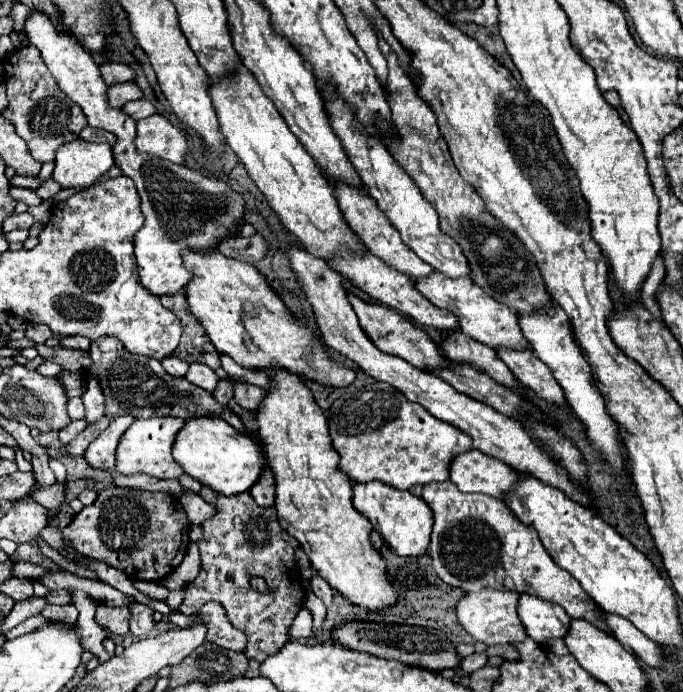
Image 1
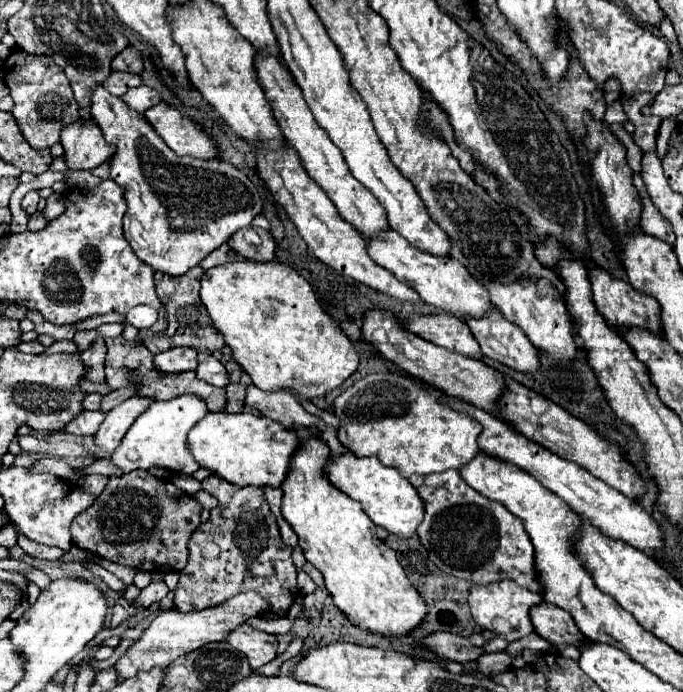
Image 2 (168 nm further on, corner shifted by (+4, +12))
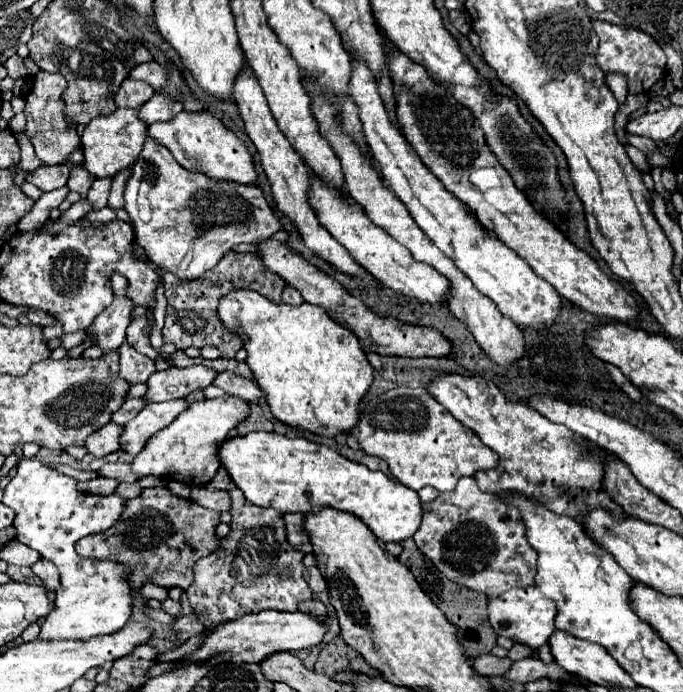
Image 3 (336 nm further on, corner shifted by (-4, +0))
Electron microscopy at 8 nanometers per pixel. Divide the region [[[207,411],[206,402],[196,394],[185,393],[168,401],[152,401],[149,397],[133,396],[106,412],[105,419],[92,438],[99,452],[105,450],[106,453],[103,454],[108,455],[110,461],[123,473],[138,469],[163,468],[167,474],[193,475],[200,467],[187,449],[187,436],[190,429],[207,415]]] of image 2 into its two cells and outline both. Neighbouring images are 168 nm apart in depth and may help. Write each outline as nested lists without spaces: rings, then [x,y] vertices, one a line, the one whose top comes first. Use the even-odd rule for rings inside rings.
[[[185,393],[168,401],[151,401],[145,412],[131,424],[119,447],[108,454],[110,461],[123,473],[163,468],[167,474],[193,475],[200,467],[187,449],[187,436],[207,411],[206,402],[196,394]]]
[[[133,396],[106,412],[105,419],[97,429],[96,435],[92,436],[99,452],[102,453],[105,450],[106,453],[103,453],[105,455],[114,452],[131,424],[142,412],[145,412],[151,401],[152,398],[149,397]]]

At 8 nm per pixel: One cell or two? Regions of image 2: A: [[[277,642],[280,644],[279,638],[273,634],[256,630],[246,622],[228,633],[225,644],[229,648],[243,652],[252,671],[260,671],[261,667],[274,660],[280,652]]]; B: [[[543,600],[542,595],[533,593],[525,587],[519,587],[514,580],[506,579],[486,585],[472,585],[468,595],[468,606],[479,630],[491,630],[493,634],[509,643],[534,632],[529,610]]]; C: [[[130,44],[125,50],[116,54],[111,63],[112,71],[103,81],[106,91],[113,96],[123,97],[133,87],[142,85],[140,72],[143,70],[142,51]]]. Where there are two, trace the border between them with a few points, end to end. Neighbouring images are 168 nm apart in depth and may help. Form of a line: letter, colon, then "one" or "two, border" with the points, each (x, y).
A: one
B: one
C: two, border (112, 71), (131, 71), (139, 75)

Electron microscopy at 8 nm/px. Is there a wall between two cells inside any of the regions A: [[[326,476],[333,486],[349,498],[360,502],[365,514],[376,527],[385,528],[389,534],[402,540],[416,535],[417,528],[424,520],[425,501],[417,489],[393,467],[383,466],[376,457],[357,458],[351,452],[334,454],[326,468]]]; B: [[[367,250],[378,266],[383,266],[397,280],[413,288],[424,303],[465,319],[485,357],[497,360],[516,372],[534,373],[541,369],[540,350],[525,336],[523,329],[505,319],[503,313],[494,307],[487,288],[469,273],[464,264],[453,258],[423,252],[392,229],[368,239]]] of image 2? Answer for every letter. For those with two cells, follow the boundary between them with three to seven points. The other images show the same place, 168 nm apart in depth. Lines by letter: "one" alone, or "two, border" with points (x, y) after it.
A: one
B: two, border (494, 307), (481, 317), (466, 316), (463, 318)

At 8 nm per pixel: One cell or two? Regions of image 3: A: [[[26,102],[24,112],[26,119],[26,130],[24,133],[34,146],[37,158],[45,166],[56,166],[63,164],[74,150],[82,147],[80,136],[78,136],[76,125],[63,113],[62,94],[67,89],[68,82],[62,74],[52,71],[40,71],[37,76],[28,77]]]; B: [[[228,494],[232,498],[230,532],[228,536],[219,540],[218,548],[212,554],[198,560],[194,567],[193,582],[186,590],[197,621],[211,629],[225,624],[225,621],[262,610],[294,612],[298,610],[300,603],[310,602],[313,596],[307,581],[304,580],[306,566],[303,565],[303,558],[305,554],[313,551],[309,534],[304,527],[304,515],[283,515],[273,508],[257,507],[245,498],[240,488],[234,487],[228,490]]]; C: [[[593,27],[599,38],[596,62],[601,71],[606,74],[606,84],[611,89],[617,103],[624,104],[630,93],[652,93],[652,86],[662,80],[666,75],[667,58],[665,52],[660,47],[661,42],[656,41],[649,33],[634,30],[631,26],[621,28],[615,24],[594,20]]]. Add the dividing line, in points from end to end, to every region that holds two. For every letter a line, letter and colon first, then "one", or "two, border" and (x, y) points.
A: one
B: two, border (284, 515), (286, 538), (305, 553)
C: two, border (606, 75), (611, 72), (622, 74), (627, 81), (627, 89), (629, 91)

